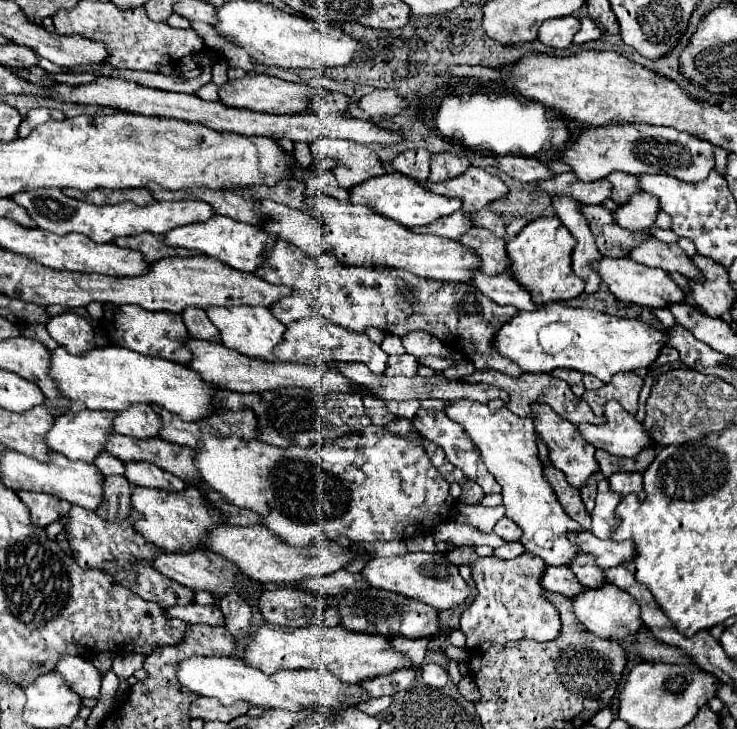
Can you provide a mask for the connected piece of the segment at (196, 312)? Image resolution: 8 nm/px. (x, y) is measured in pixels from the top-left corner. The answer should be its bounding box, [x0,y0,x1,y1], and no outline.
[181,308,221,342]

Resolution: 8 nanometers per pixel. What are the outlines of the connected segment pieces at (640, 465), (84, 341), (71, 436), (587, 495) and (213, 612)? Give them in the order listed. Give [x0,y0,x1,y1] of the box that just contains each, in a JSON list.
[[595,448,655,478],[47,312,97,354],[45,410,115,462],[581,472,601,512],[165,604,225,626]]

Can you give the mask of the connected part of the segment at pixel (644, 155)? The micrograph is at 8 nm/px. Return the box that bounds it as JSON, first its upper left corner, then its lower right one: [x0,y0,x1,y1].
[561,124,715,182]

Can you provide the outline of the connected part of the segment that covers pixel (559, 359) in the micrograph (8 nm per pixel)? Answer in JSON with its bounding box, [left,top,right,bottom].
[495,304,667,384]

